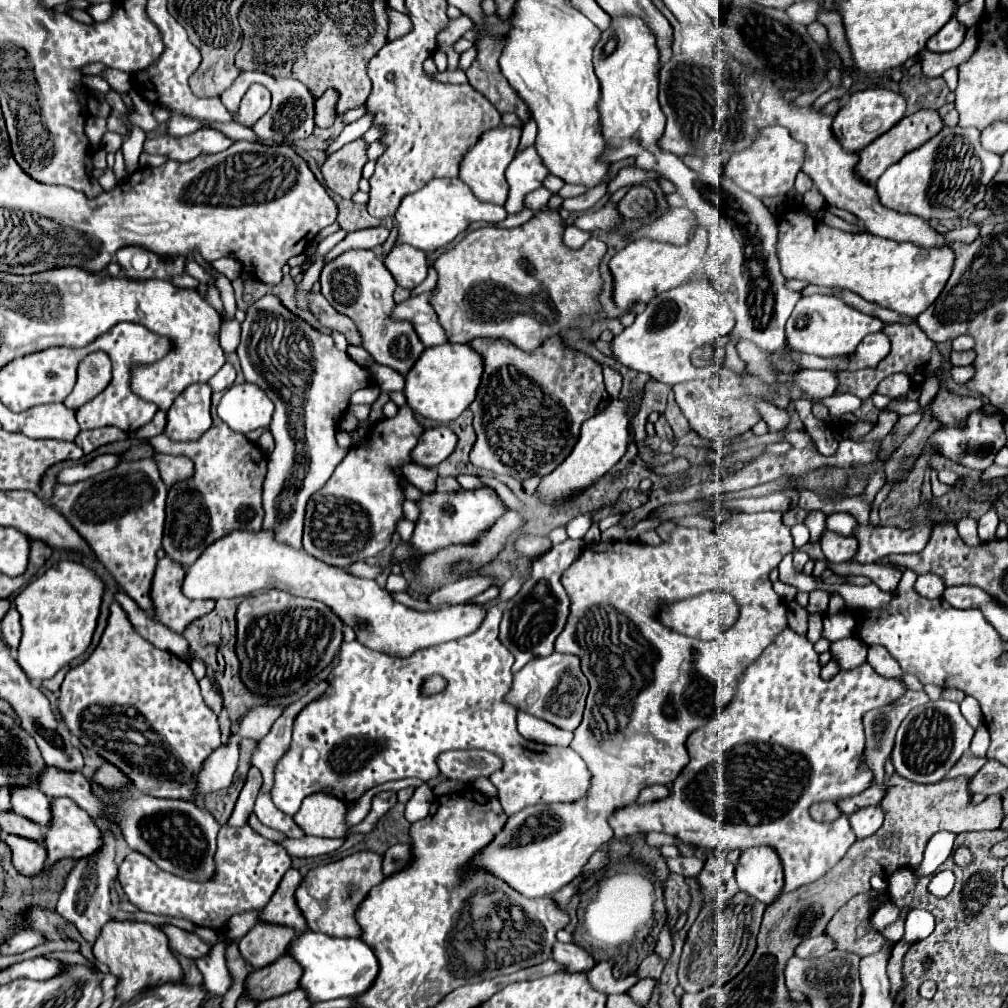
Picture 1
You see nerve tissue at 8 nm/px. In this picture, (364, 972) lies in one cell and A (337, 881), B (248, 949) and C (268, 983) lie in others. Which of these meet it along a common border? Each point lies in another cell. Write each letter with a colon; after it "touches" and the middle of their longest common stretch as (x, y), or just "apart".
A: touches (332, 935)
B: touches (291, 942)
C: touches (299, 965)

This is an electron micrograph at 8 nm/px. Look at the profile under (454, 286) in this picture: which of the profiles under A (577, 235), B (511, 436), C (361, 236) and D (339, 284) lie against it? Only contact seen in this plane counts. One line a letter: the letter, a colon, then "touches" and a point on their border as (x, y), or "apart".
A: touches (568, 245)
B: touches (514, 343)
C: apart
D: apart

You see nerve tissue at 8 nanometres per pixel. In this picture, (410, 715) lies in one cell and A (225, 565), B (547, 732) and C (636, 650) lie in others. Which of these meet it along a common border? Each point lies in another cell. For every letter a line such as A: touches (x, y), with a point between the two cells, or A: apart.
A: touches (421, 648)
B: touches (533, 740)
C: touches (564, 802)

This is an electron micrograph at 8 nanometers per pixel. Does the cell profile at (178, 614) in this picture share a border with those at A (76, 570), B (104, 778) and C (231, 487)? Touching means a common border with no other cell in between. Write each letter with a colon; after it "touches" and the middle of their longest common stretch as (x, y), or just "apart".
A: apart
B: apart
C: touches (176, 561)

